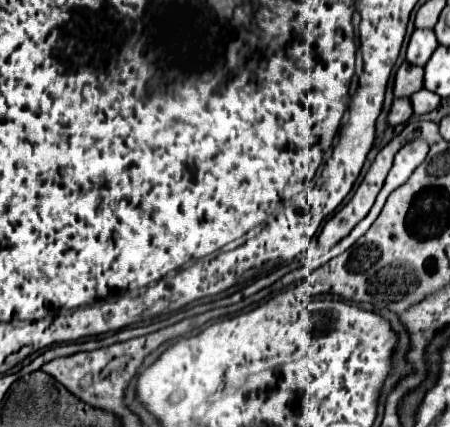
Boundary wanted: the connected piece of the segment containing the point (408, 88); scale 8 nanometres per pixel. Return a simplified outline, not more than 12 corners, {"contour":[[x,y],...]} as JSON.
{"contour":[[402,63],[394,97],[410,97],[422,87],[422,67]]}

